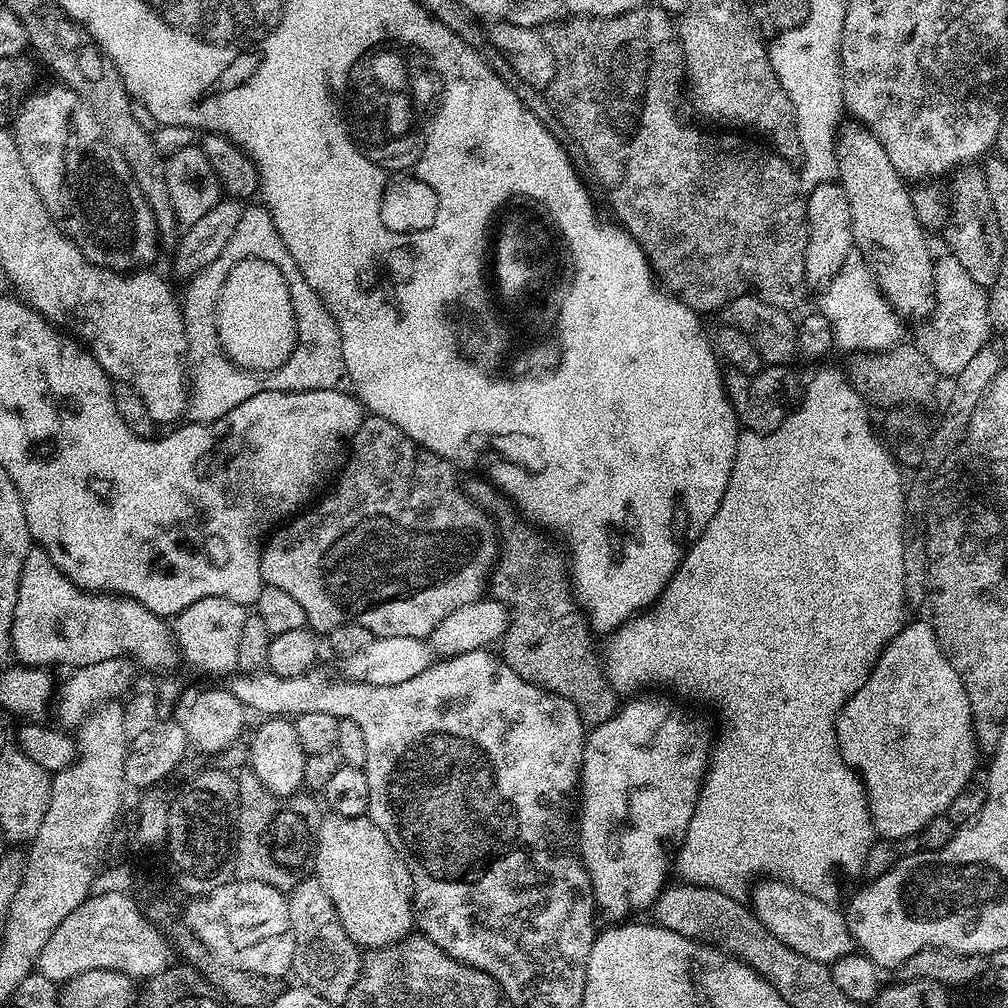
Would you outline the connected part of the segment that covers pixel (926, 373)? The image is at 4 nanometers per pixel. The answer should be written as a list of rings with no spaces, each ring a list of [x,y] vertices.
[[[901,342],[895,348],[886,348],[875,354],[856,354],[849,359],[852,361],[846,367],[848,380],[869,405],[877,404],[880,410],[887,410],[907,404],[921,406],[931,398],[938,374],[920,349],[908,344]]]

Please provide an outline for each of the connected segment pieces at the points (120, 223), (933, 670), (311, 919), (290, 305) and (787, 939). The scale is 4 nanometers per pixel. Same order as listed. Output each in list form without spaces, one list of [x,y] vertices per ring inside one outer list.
[[[63,86],[40,88],[28,93],[19,105],[16,125],[10,131],[20,155],[22,166],[46,210],[58,221],[68,236],[82,250],[82,254],[92,264],[111,268],[113,272],[144,270],[156,256],[156,219],[132,177],[128,164],[118,154],[118,150],[106,138],[104,128],[90,114],[90,110],[70,89]]]
[[[927,619],[905,623],[900,633],[889,642],[882,650],[878,662],[872,668],[872,673],[866,678],[866,682],[852,695],[842,706],[842,710],[836,716],[836,741],[840,747],[842,758],[850,768],[856,771],[861,784],[864,785],[864,793],[868,796],[868,813],[872,819],[872,831],[881,840],[901,840],[907,836],[916,836],[930,822],[930,818],[942,816],[947,813],[950,802],[958,798],[958,794],[967,786],[972,775],[978,771],[976,756],[978,757],[978,745],[976,732],[972,728],[972,707],[970,698],[966,694],[966,686],[954,670],[954,666],[946,658],[942,646],[938,642],[936,632]]]
[[[305,878],[287,893],[290,926],[294,934],[292,972],[303,987],[314,990],[333,1006],[343,1005],[360,973],[362,952],[346,934],[338,914],[322,886],[314,878]]]
[[[245,207],[238,226],[234,226],[234,234],[230,234],[222,254],[214,258],[210,272],[224,281],[209,304],[207,271],[189,279],[184,296],[182,292],[186,376],[190,381],[186,409],[189,421],[208,424],[246,402],[246,398],[254,398],[254,394],[294,392],[298,385],[314,388],[318,382],[336,382],[342,376],[344,359],[336,320],[306,278],[302,278],[294,258],[290,258],[286,246],[280,241],[267,208]]]
[[[764,878],[756,886],[750,911],[766,930],[770,930],[770,934],[774,934],[774,938],[790,946],[790,950],[798,950],[798,954],[806,954],[806,958],[829,966],[843,956],[853,955],[852,935],[839,907],[822,902],[782,880]]]

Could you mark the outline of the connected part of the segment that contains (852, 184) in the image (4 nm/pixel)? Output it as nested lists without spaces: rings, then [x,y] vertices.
[[[848,122],[839,129],[836,138],[836,161],[838,183],[846,190],[850,202],[852,239],[871,268],[884,299],[904,318],[915,312],[931,313],[934,256],[928,253],[926,233],[914,214],[911,191],[898,170],[894,170],[890,154],[886,154],[882,142],[869,128],[859,122]]]

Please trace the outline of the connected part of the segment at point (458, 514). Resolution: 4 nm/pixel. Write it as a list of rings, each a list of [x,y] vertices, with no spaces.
[[[371,414],[365,415],[364,421],[352,435],[350,451],[338,472],[340,481],[337,482],[336,489],[325,500],[318,501],[317,499],[316,508],[309,507],[304,510],[309,510],[309,512],[301,511],[293,515],[285,523],[289,523],[285,528],[278,529],[269,540],[267,537],[260,553],[261,581],[269,588],[286,590],[286,594],[290,594],[290,598],[294,598],[294,602],[302,606],[304,619],[309,625],[316,626],[320,619],[332,620],[331,622],[355,622],[366,626],[366,630],[370,630],[376,638],[382,636],[414,638],[415,640],[427,638],[436,629],[438,622],[442,622],[442,618],[448,617],[449,614],[454,614],[458,606],[466,606],[485,595],[486,585],[489,583],[498,555],[498,533],[492,517],[483,512],[468,497],[462,484],[456,481],[456,475],[458,475],[457,469],[449,460],[444,460],[433,452],[427,452],[425,448],[413,442],[405,432],[398,430],[398,426],[394,426],[386,418]]]

